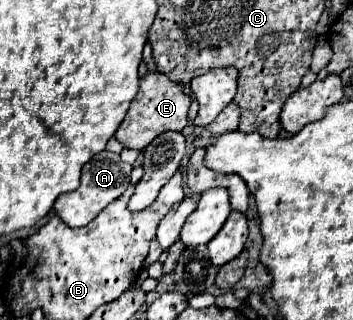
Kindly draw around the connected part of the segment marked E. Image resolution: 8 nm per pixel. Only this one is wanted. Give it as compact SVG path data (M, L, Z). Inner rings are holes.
M147 72L145 76L141 76L139 80L139 92L135 96L135 100L129 106L129 112L125 116L125 120L121 122L121 126L115 132L115 138L125 146L125 148L135 148L135 150L143 150L153 138L157 138L157 134L163 134L167 130L177 130L181 132L189 120L187 120L187 112L189 112L189 96L185 96L183 86L177 82L171 82L167 76L163 76L161 72Z

